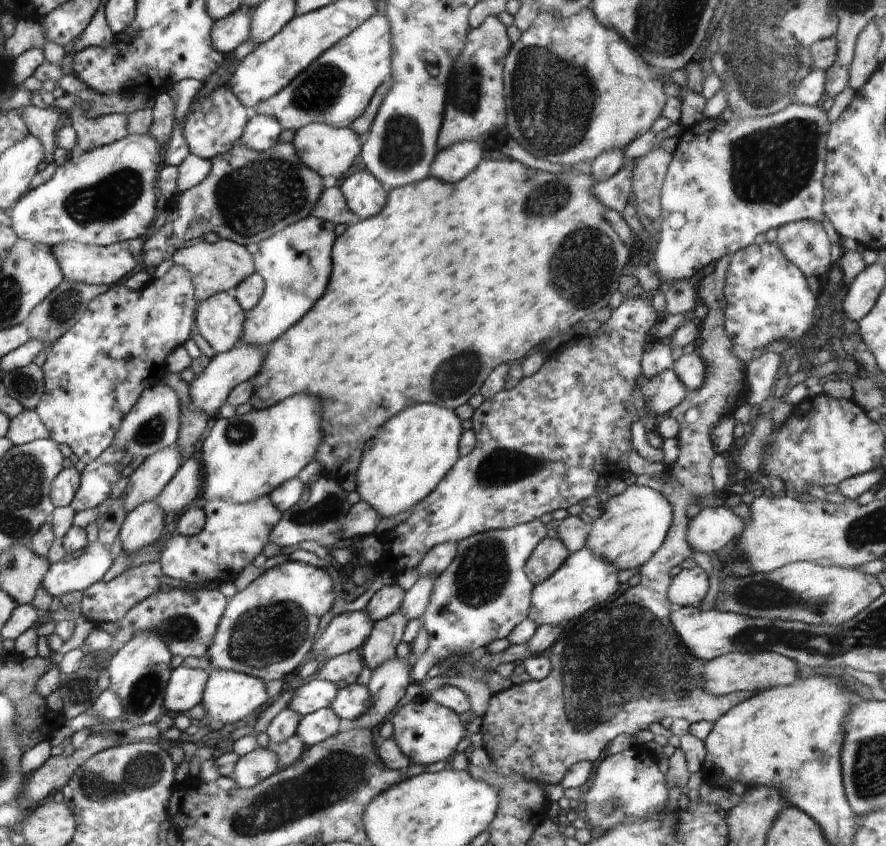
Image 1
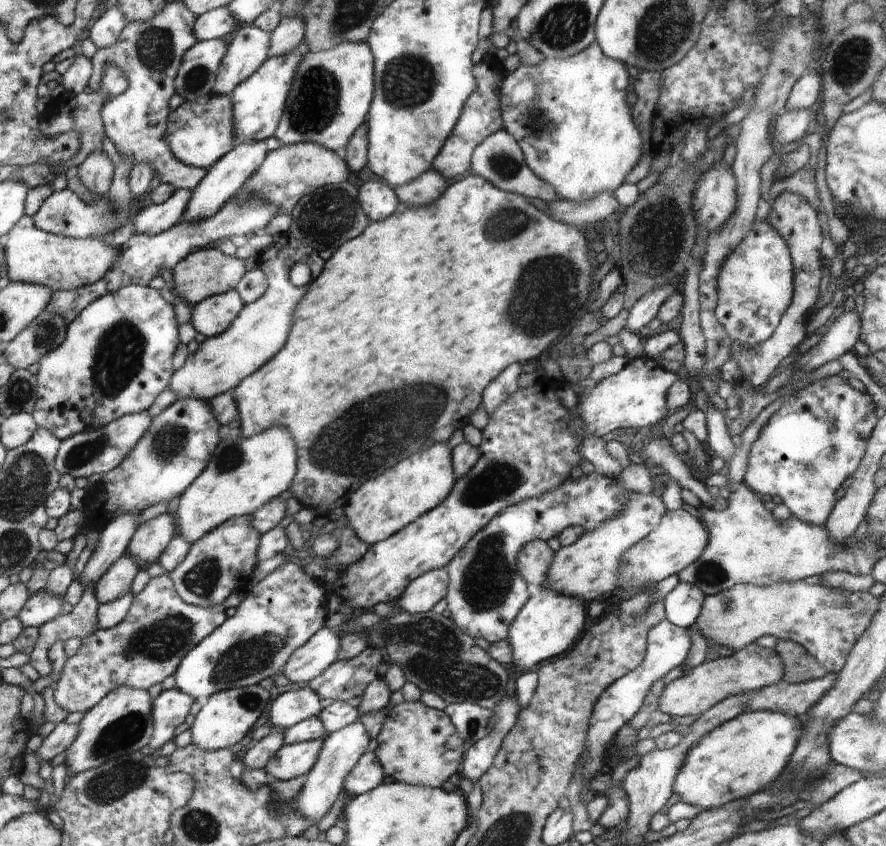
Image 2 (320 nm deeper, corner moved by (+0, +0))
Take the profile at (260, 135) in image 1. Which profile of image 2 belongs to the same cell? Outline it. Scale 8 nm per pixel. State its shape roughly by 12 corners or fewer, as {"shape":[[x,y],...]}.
{"shape":[[265,140],[236,144],[192,192],[182,218],[214,216],[263,165]]}

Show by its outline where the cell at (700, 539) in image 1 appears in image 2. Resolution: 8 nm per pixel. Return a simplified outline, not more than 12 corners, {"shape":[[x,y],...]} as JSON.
{"shape":[[683,509],[628,548],[624,596],[700,559],[708,530]]}

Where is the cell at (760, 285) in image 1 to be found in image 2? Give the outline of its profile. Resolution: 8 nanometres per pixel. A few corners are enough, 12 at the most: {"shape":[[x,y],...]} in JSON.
{"shape":[[755,220],[724,260],[715,316],[732,343],[774,334],[794,297],[790,252]]}

